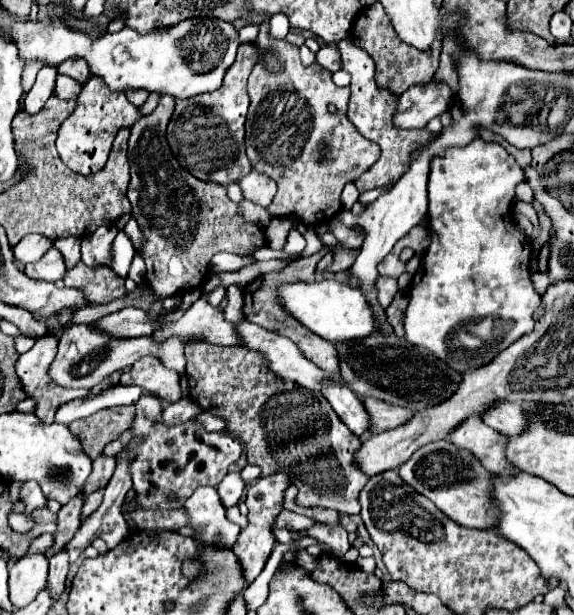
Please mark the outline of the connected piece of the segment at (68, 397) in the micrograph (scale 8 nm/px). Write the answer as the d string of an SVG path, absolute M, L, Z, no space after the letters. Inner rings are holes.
M52 335L40 337L40 339L34 343L34 347L32 347L30 351L22 353L22 355L18 357L18 361L16 361L16 375L20 377L22 389L24 389L24 393L26 393L32 401L36 401L36 409L34 409L36 417L40 417L40 419L46 421L46 423L52 423L52 421L54 421L54 413L56 413L56 409L58 409L62 403L72 401L72 399L86 397L86 395L90 393L88 389L76 389L76 391L72 391L72 389L62 389L62 387L54 385L52 381L48 381L48 379L50 379L50 377L48 377L48 367L50 367L50 363L52 363L52 359L56 357L56 347L58 347L58 339L56 339L56 337L52 337Z

